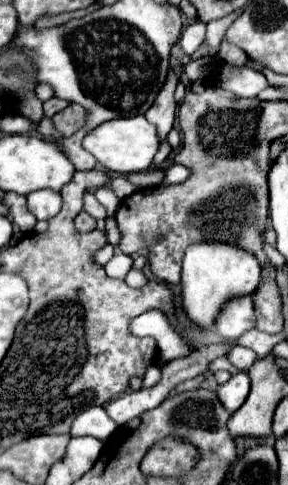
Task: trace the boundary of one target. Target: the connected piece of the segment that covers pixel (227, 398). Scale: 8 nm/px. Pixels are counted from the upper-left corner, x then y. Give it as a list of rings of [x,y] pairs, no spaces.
[[[242,372],[232,376],[226,384],[218,386],[218,390],[216,390],[220,402],[230,412],[236,412],[244,404],[248,392],[250,392],[250,378],[248,378],[248,374],[242,374]]]

